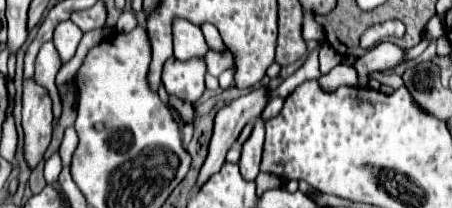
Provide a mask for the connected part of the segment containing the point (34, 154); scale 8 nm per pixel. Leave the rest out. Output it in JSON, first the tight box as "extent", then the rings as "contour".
{"extent":[22,80,52,170],"contour":[[[34,80],[24,82],[24,104],[22,104],[22,128],[24,128],[24,160],[34,170],[50,144],[52,138],[52,100],[48,92]]]}

